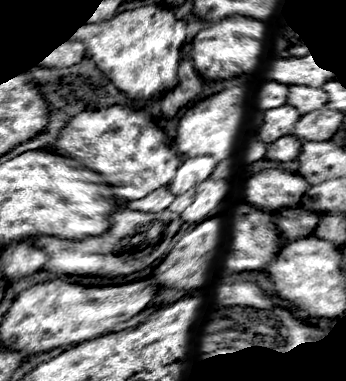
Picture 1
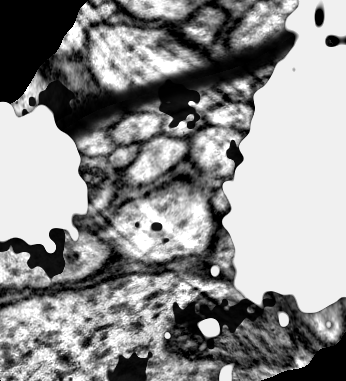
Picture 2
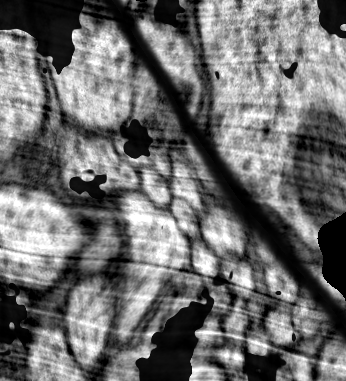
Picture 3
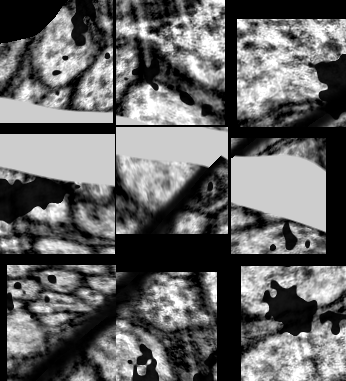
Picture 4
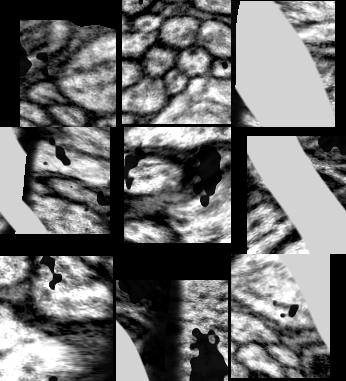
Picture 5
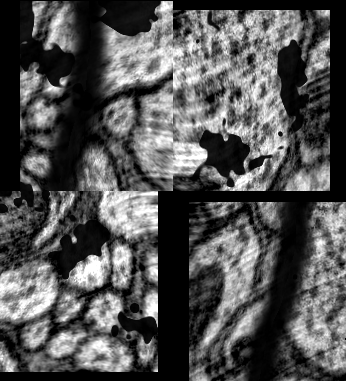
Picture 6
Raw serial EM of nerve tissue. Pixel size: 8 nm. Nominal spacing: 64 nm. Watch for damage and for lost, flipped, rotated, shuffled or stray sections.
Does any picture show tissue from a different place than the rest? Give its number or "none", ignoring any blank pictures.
none

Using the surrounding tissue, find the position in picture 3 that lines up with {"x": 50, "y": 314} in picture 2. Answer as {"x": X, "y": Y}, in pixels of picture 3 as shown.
{"x": 223, "y": 41}

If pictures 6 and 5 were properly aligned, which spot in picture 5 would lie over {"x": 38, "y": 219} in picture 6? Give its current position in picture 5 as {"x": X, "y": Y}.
{"x": 316, "y": 152}

